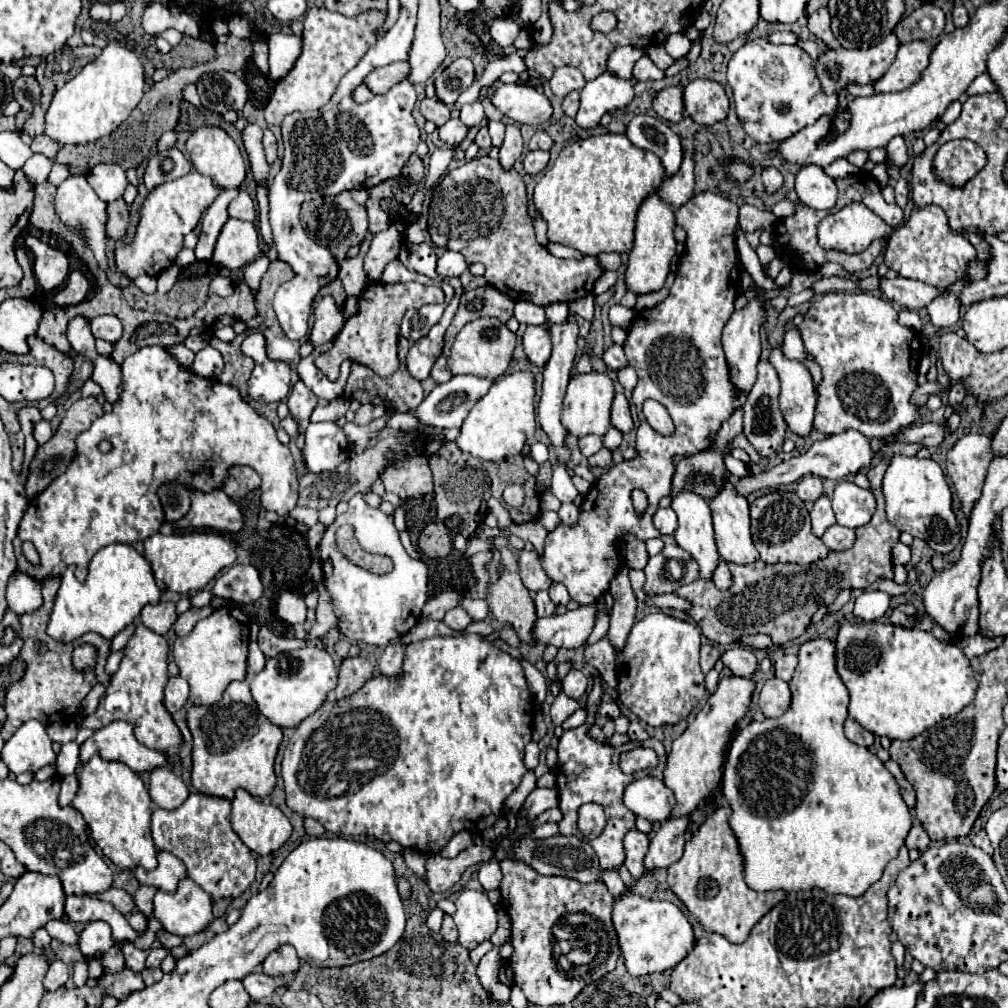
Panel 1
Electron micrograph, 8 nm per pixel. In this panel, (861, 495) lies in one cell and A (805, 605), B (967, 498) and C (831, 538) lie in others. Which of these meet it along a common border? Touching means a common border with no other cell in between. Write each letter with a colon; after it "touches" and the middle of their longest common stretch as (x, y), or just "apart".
A: touches (873, 512)
B: apart
C: touches (845, 526)

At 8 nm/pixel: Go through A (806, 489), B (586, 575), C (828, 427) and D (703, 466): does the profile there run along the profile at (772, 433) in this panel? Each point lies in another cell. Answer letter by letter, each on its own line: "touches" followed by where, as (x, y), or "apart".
A: apart
B: touches (745, 400)
C: apart
D: apart

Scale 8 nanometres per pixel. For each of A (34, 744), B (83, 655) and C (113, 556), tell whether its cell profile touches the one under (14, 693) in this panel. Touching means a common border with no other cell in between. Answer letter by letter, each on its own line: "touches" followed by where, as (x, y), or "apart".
A: touches (24, 723)
B: touches (94, 659)
C: touches (75, 639)

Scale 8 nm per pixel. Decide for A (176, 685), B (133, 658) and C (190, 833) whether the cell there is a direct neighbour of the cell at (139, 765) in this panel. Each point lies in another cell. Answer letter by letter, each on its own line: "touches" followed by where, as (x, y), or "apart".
A: apart
B: touches (135, 736)
C: apart

